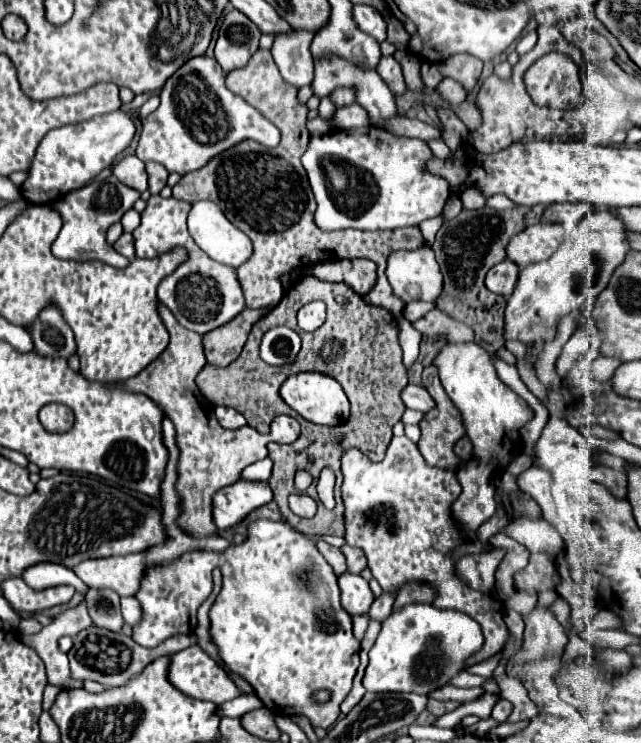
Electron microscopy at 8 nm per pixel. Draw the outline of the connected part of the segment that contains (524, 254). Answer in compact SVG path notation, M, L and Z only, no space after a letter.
M535 224L515 234L507 244L507 260L525 268L547 260L563 242L563 228L559 224Z

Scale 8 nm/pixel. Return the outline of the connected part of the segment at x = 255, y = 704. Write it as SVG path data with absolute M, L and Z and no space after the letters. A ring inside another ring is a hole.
M245 694L245 696L237 696L235 700L227 702L227 704L221 704L217 708L217 714L219 716L245 716L247 712L255 710L255 708L261 708L263 702L257 698L257 694Z

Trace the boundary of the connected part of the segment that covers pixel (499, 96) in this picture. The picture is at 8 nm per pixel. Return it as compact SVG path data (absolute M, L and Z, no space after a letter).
M539 26L537 34L539 34L539 40L537 40L535 48L529 54L521 56L521 60L513 68L513 78L509 82L505 82L505 80L501 80L497 76L489 76L481 84L481 90L477 94L477 106L481 108L483 124L475 132L469 134L469 144L481 154L495 154L495 152L511 146L513 142L521 142L525 138L529 138L529 140L531 138L541 140L541 136L543 138L551 138L551 136L557 136L557 138L561 138L561 136L581 138L585 134L585 124L577 118L577 112L541 108L535 102L531 102L531 96L525 90L523 74L541 56L545 56L549 52L563 52L567 56L579 56L577 46L569 44L555 26Z

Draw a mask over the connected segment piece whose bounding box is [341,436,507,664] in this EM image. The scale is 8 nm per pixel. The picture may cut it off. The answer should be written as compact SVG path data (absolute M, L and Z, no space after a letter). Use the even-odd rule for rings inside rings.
M393 438L387 454L381 462L371 462L361 450L349 448L341 456L341 472L343 472L343 502L345 502L345 540L351 546L359 546L369 562L369 568L373 572L373 578L381 584L383 590L399 590L401 584L405 582L429 582L437 588L439 596L435 598L437 608L451 608L451 610L461 610L469 614L473 620L477 620L483 628L485 634L485 644L471 658L469 664L477 664L493 654L497 654L503 644L507 642L507 626L503 622L503 610L497 602L491 600L491 596L475 592L467 588L455 574L453 562L447 558L447 552L457 546L457 526L451 518L451 504L455 498L461 494L461 486L457 482L455 472L451 470L441 470L427 466L423 456L419 454L419 448L407 438ZM385 510L391 510L393 516L385 516Z

